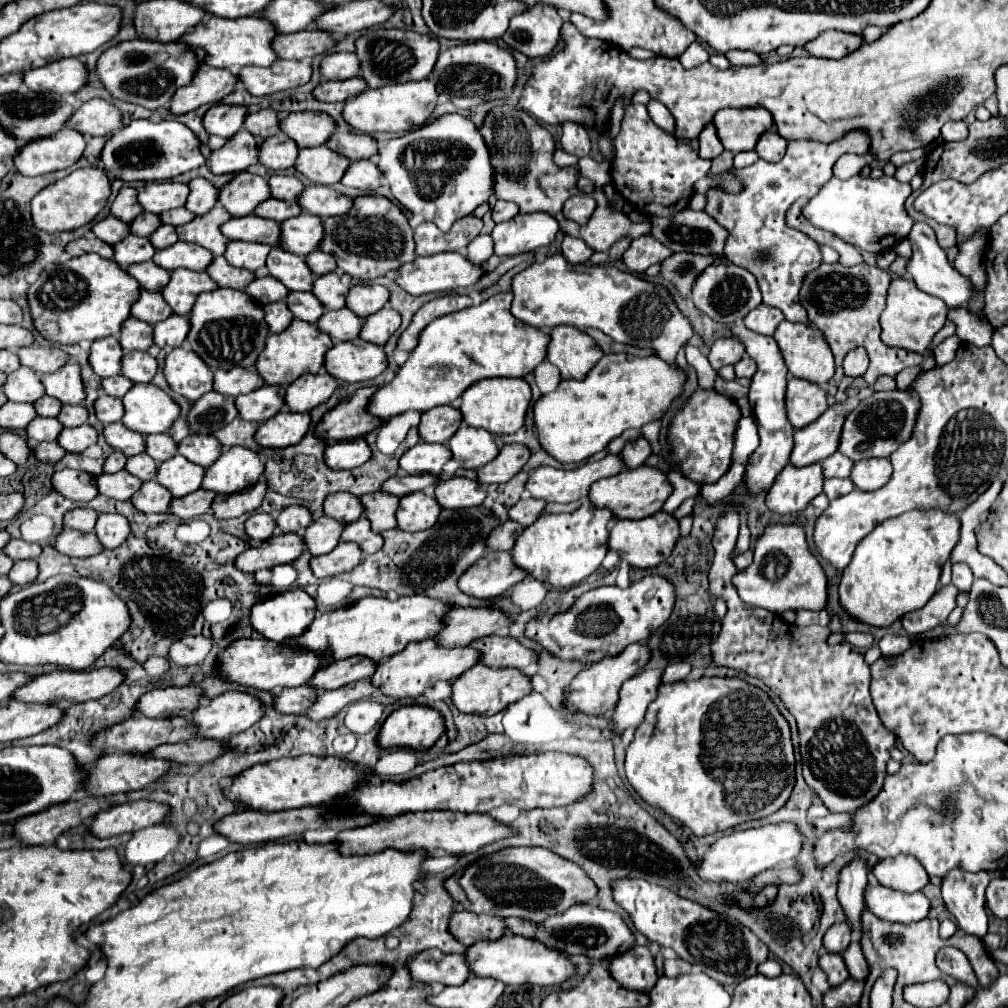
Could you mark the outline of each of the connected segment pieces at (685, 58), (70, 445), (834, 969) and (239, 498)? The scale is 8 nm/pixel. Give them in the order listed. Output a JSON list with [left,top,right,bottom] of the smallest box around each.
[[679,42,709,68],[57,424,97,452],[819,954,849,988],[211,480,267,520]]

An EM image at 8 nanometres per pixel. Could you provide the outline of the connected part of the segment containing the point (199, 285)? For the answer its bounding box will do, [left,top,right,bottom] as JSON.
[161,268,219,316]

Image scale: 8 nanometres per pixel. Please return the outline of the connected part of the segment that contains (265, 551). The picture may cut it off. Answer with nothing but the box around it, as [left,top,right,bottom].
[235,532,305,572]

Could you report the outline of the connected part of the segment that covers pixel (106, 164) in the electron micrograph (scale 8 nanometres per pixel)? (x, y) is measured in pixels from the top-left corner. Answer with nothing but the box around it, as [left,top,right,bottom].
[101,120,207,182]

